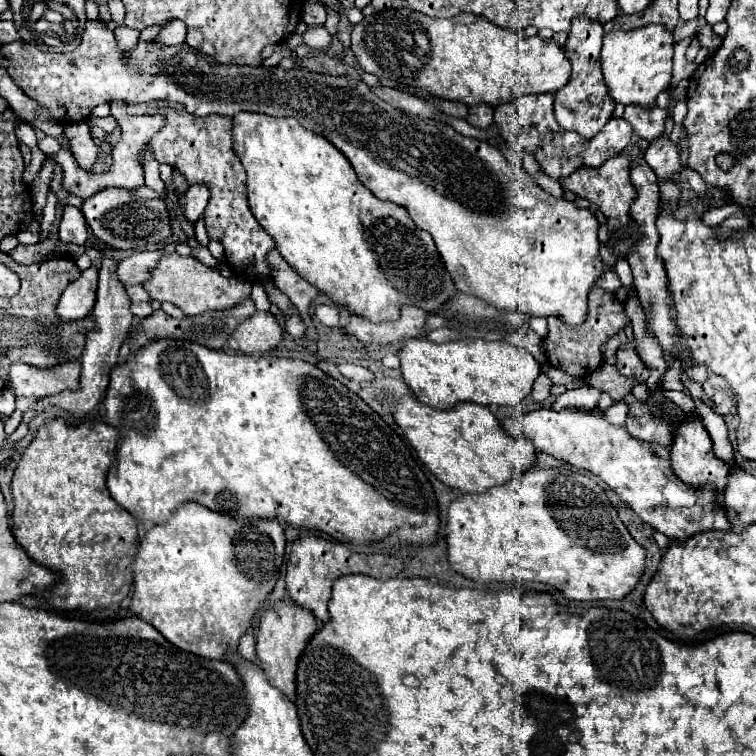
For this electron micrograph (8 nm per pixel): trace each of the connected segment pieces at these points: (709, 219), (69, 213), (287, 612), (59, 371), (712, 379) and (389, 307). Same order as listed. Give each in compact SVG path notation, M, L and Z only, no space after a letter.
M731 202L718 209L715 208L706 211L702 219L706 225L720 225L728 217L740 212L744 212L744 208Z
M66 207L62 221L60 221L60 233L58 233L62 243L74 243L74 245L84 245L88 239L88 229L84 215L78 207Z
M282 599L276 601L274 607L266 609L264 615L260 617L258 633L256 633L256 655L262 663L262 669L266 671L270 683L278 687L288 699L294 699L296 685L294 685L294 673L296 673L296 663L300 653L304 651L308 639L314 635L318 629L318 621L312 611L306 607L296 605L292 599Z
M12 363L6 389L12 391L16 397L50 397L64 389L78 389L78 377L80 377L80 363L64 363L54 365L48 369L24 365L24 363Z
M710 373L708 383L704 383L702 387L704 387L704 393L716 403L716 413L718 415L728 415L736 409L734 391L728 387L724 377L720 377L716 373Z
M242 111L236 113L232 121L234 151L248 175L246 195L250 211L262 229L270 233L280 255L300 277L326 293L334 303L348 307L356 315L364 315L372 323L396 319L400 305L416 305L426 311L436 311L456 293L430 233L418 229L406 209L396 203L380 201L368 187L364 187L356 179L350 161L334 149L328 139L304 129L292 117L286 119Z

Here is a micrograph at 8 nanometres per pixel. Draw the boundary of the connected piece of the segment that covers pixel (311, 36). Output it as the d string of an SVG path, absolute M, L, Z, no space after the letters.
M318 25L318 27L308 27L302 37L304 37L304 41L306 41L308 47L316 47L316 49L326 49L326 47L330 45L330 41L332 41L330 33L328 33L326 27L322 27L322 25Z

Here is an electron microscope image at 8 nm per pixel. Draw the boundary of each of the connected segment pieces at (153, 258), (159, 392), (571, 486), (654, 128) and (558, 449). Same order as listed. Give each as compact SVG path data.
M177 242L170 243L161 250L152 253L134 253L122 261L118 261L116 275L124 285L138 285L150 277L150 269L158 263L164 253L174 253Z
M156 339L144 345L138 353L130 355L126 361L118 363L110 371L110 385L104 397L104 415L102 421L112 425L118 435L118 453L116 461L108 471L108 489L118 505L130 511L138 521L152 525L164 523L168 515L184 501L198 501L200 505L214 511L230 511L238 513L238 517L276 517L294 527L308 527L316 531L324 531L338 541L352 543L370 543L388 539L392 545L398 543L414 543L426 545L436 539L440 519L438 505L434 505L434 491L430 481L426 479L422 467L414 459L410 447L396 435L396 431L360 397L348 391L340 381L326 375L312 363L302 359L286 359L272 355L244 355L244 353L226 353L220 349L208 349L204 345L192 341L176 341L176 339Z
M556 467L522 471L486 493L462 493L448 507L446 547L448 563L476 583L542 581L558 587L566 599L574 601L622 599L636 587L646 557L644 547L632 539L596 481L582 473L564 473Z
M628 105L624 111L624 119L646 141L652 141L656 135L664 131L666 117L668 117L668 111L660 111L658 105L654 105L652 109L636 109L636 105Z
M536 409L524 415L510 415L502 421L502 427L512 437L528 437L538 451L544 451L556 459L562 459L576 469L590 471L608 483L622 501L626 501L636 515L642 517L652 529L664 533L670 539L688 539L694 533L712 529L730 529L724 511L716 505L714 487L704 485L700 489L684 485L672 473L670 461L658 457L648 443L632 437L624 425L612 425L600 409Z

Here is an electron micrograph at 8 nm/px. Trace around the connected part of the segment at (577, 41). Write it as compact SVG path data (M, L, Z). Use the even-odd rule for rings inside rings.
M576 17L566 41L566 55L572 63L572 75L564 89L556 91L554 115L562 129L576 131L586 139L592 139L612 117L616 101L608 97L608 87L604 85L604 75L600 73L600 49L602 49L604 29L598 21L588 21L588 17Z

